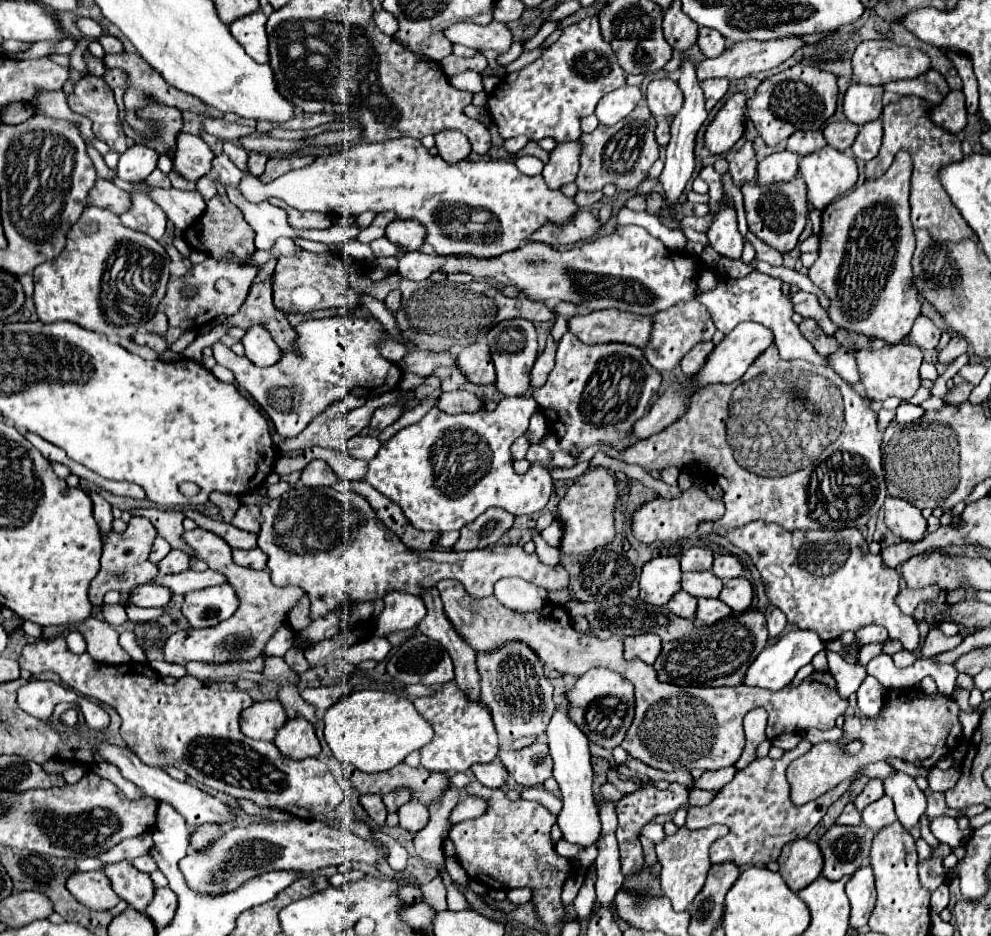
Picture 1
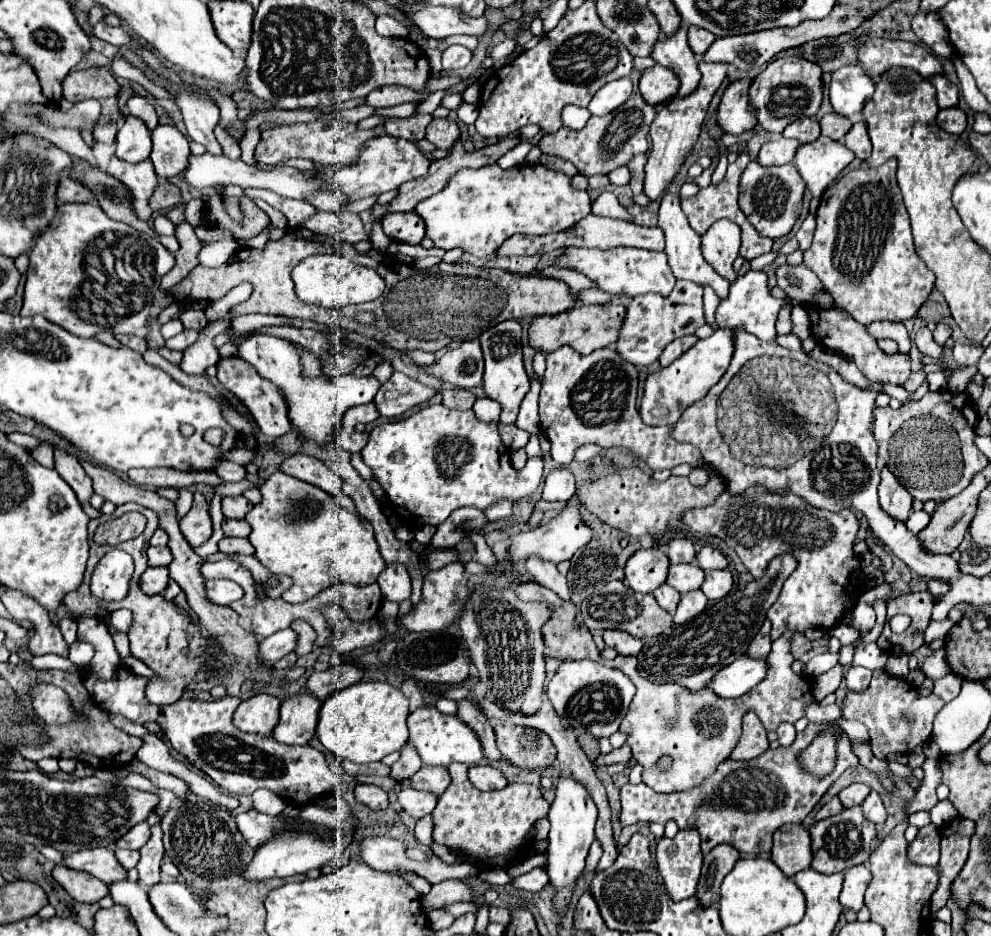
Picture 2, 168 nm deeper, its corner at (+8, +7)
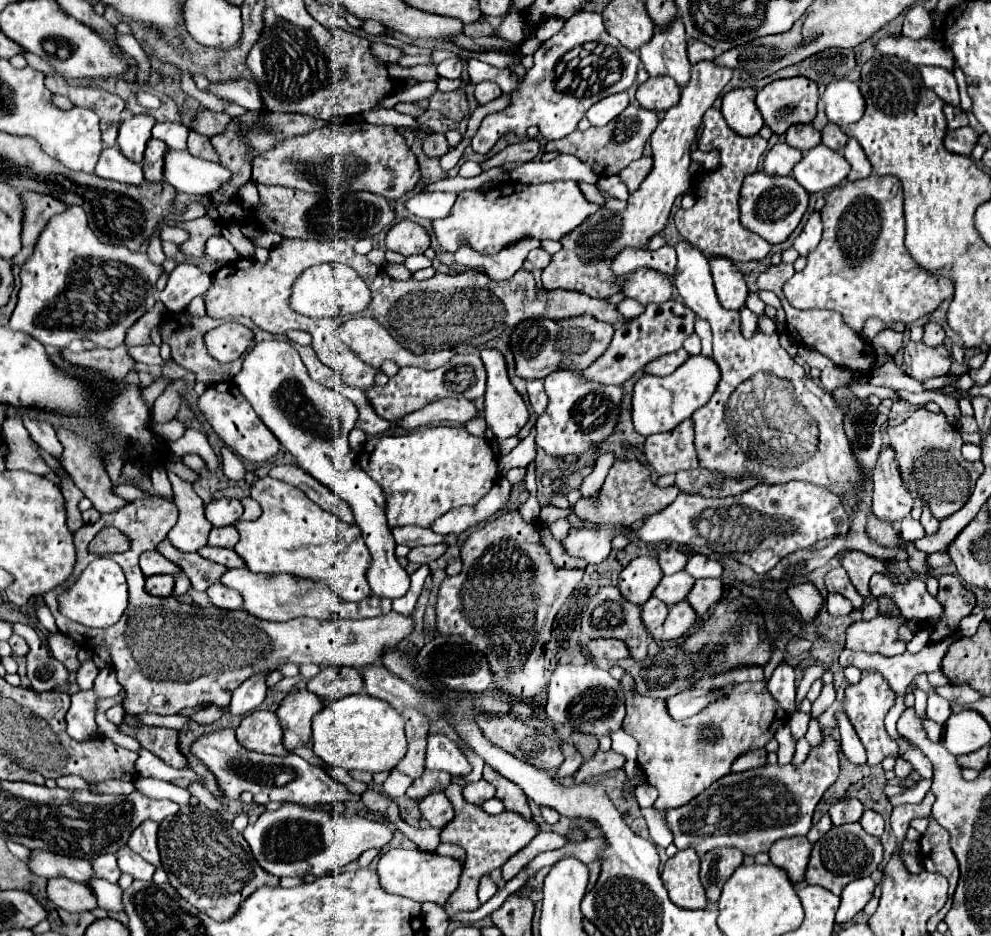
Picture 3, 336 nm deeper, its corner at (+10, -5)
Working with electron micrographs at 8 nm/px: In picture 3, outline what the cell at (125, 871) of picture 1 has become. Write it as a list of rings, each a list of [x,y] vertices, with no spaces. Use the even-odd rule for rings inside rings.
[[[35,854],[27,864],[37,876],[45,876],[45,878],[69,878],[85,884],[89,884],[89,880],[95,878],[95,870],[89,860],[73,860],[53,854]],[[83,876],[91,876],[91,878],[83,878]]]

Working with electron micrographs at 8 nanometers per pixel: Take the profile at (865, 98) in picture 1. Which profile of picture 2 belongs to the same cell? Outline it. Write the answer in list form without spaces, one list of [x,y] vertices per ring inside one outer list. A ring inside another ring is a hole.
[[[859,66],[839,68],[831,76],[829,98],[831,106],[841,116],[857,114],[867,100],[871,100],[875,82]]]

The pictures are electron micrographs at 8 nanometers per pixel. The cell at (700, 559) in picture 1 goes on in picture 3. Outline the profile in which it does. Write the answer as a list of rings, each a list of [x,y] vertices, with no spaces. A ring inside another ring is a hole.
[[[665,550],[659,554],[659,564],[663,568],[663,574],[675,574],[685,568],[687,556],[679,550]]]

